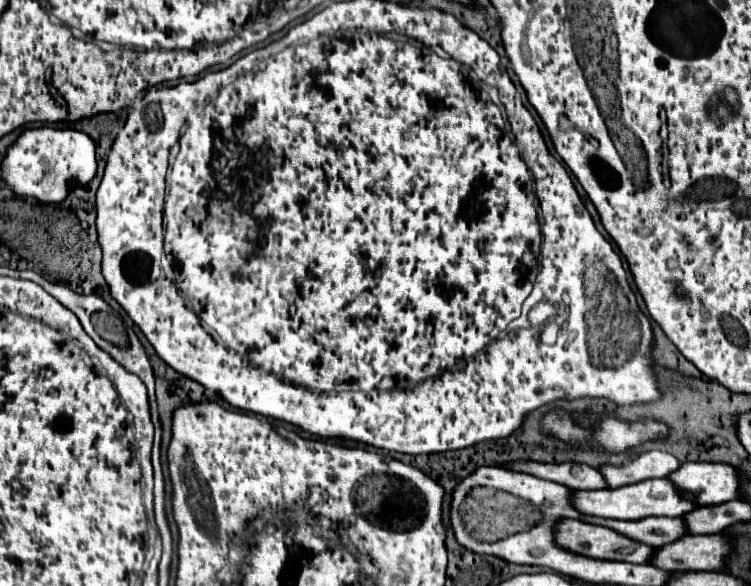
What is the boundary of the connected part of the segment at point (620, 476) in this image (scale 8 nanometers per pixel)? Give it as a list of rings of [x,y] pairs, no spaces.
[[[659,450],[643,452],[623,466],[617,466],[617,464],[599,466],[601,476],[605,478],[605,482],[609,482],[611,488],[635,484],[635,482],[649,480],[649,478],[667,478],[677,468],[679,468],[679,460]]]

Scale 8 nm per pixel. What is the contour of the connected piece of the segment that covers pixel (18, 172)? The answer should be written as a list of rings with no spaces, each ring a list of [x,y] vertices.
[[[29,128],[19,134],[19,138],[7,148],[1,172],[5,186],[17,196],[31,196],[45,204],[61,204],[71,186],[87,186],[97,174],[97,142],[81,130],[73,128]]]

